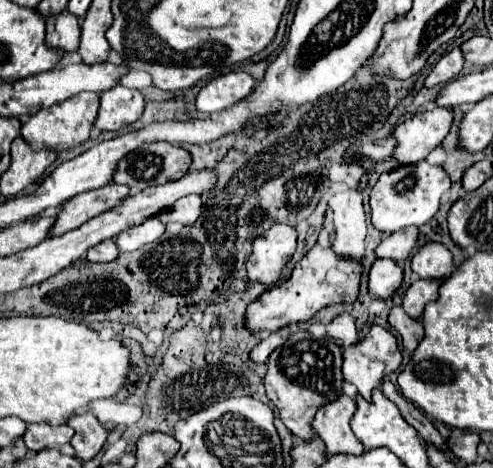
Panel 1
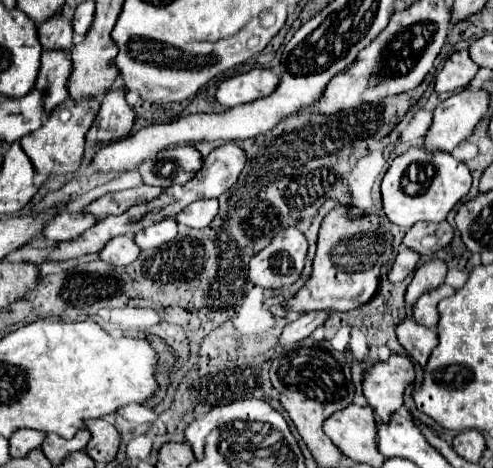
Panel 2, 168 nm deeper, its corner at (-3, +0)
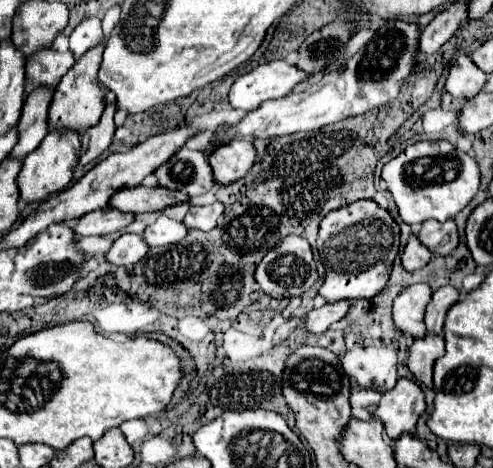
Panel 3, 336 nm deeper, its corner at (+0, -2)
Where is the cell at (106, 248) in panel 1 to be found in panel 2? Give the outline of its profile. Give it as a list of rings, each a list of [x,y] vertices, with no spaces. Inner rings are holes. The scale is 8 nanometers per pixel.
[[[129,235],[111,239],[105,245],[105,249],[99,251],[99,259],[103,259],[109,265],[129,265],[137,259],[137,255],[139,255],[139,247]]]

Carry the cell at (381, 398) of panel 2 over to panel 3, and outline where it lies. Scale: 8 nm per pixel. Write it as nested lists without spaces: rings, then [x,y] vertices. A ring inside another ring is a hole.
[[[398,379],[392,391],[382,393],[374,415],[382,419],[386,435],[390,439],[398,439],[402,433],[416,433],[416,423],[424,411],[426,401],[420,385],[410,379]]]

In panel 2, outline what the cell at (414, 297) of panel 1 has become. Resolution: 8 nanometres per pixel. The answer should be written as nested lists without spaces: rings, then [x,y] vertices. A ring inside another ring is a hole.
[[[439,285],[437,289],[433,289],[431,293],[423,293],[423,297],[419,297],[419,301],[413,305],[413,319],[419,325],[425,325],[429,329],[435,329],[439,315],[437,315],[437,303],[449,295],[453,295],[455,289],[449,285]]]

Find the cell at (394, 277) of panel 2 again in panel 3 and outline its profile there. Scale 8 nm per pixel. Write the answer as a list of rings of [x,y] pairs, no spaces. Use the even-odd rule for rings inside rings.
[[[412,235],[408,239],[408,245],[402,253],[402,265],[406,271],[416,271],[422,269],[428,261],[432,259],[432,253],[420,243],[420,239],[416,239],[416,235]]]

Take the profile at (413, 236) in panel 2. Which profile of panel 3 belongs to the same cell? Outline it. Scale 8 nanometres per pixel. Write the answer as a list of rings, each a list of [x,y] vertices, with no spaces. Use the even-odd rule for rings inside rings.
[[[452,219],[446,223],[424,221],[416,235],[434,255],[450,255],[458,245],[458,229]]]

